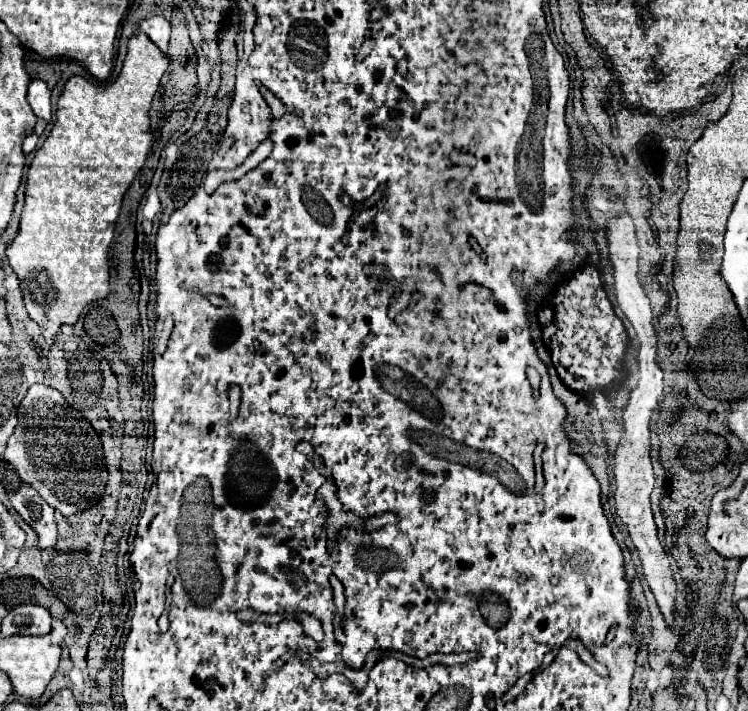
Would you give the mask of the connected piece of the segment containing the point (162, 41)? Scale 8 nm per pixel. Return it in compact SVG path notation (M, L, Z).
M149 17L149 19L141 21L139 31L145 33L161 51L167 51L171 23L169 23L165 17Z

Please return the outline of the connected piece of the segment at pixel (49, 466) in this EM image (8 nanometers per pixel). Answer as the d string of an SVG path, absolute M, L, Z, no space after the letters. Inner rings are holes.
M31 385L19 405L19 425L5 449L5 459L15 467L23 483L37 489L37 493L65 517L91 509L87 507L87 499L91 501L93 493L85 495L85 485L93 489L93 485L105 485L109 477L103 465L103 443L93 425L79 415L81 413L75 413L57 389Z

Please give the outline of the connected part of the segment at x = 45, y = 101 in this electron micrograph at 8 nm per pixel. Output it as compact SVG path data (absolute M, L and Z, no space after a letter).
M35 79L29 83L27 101L37 117L41 117L45 121L51 119L51 91L41 79Z

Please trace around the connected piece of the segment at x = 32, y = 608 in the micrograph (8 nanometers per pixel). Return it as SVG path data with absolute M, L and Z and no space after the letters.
M19 605L1 621L1 635L47 635L51 631L51 615L41 605Z

